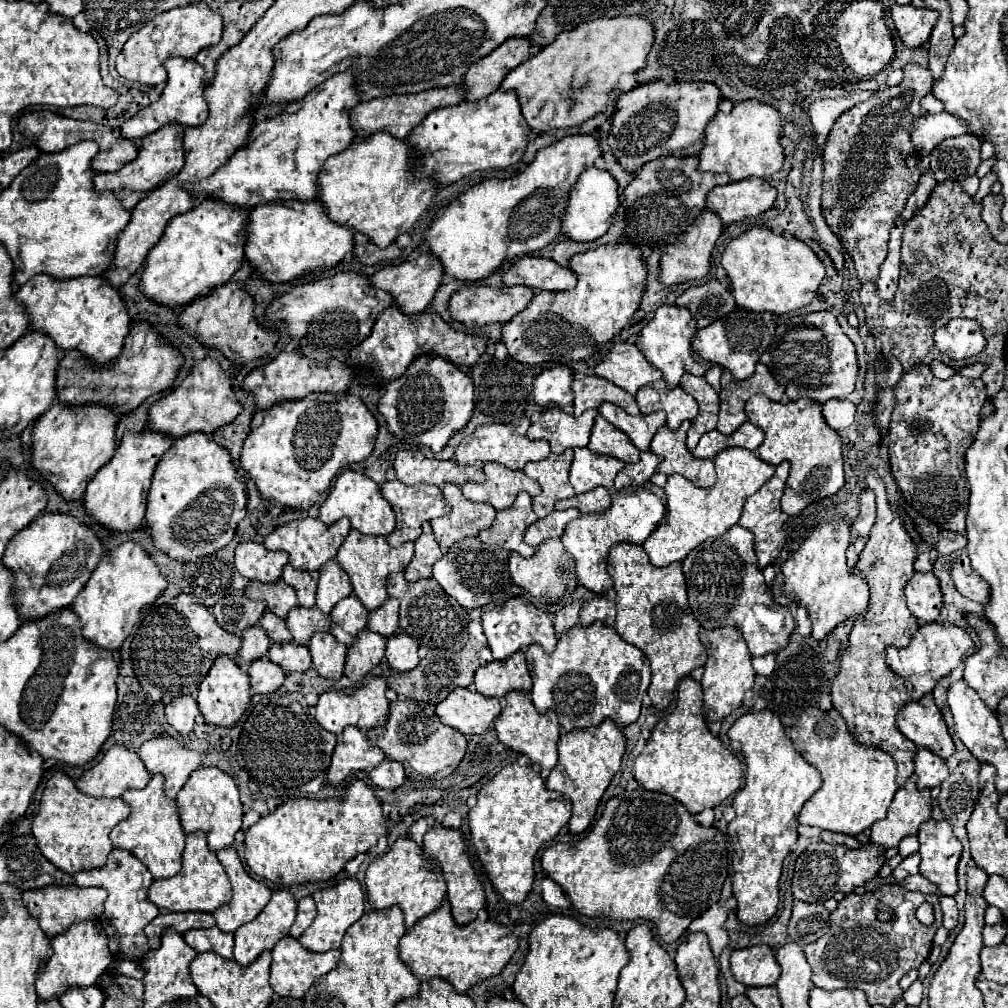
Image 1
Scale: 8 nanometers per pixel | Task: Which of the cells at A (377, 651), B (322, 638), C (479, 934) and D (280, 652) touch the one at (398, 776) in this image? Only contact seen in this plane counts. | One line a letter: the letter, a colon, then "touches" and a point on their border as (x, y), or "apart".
A: apart
B: apart
C: apart
D: apart

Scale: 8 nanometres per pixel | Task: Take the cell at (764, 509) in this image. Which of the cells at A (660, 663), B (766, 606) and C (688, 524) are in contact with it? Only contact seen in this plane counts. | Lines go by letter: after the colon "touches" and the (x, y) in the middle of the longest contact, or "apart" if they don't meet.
A: apart
B: touches (753, 544)
C: touches (754, 493)

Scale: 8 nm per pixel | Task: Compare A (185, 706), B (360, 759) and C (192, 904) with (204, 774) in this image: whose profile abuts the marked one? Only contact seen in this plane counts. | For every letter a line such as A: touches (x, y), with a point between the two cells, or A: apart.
A: apart
B: apart
C: touches (205, 838)

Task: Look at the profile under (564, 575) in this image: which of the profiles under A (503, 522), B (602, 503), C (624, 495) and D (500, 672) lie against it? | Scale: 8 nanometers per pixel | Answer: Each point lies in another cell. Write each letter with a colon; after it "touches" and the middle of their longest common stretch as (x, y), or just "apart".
A: touches (522, 555)
B: apart
C: touches (573, 559)
D: apart

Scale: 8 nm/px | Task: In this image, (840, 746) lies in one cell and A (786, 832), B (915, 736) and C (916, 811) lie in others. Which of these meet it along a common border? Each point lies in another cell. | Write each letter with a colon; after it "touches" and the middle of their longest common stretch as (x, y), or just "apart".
A: touches (810, 765)
B: apart
C: touches (887, 809)

